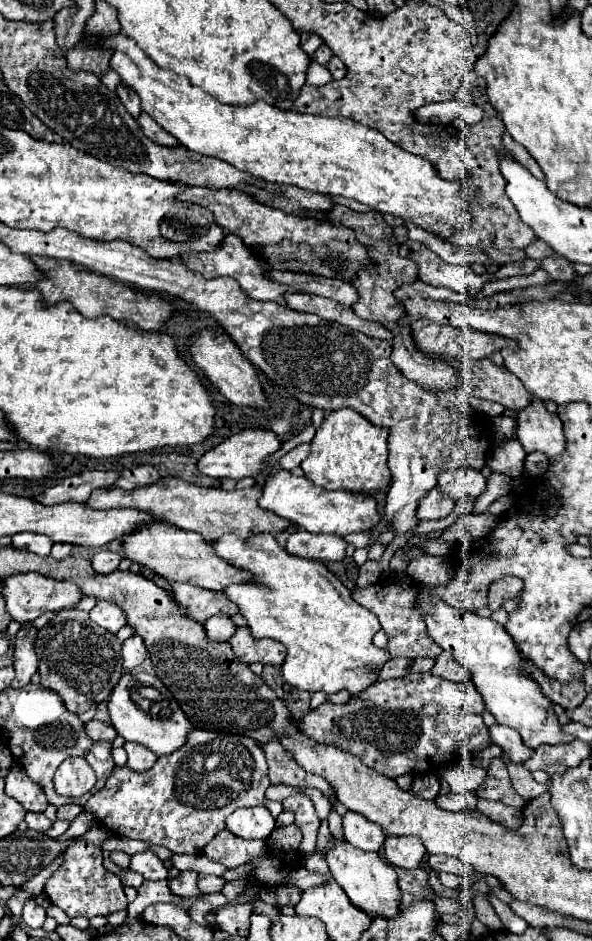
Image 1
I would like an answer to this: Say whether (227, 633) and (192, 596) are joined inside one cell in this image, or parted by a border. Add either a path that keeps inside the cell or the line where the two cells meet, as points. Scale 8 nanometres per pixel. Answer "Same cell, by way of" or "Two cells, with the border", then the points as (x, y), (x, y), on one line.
Two cells, with the border (203, 623), (206, 623), (206, 620), (208, 620), (208, 618), (211, 618), (215, 615), (228, 615), (229, 617), (231, 617)

